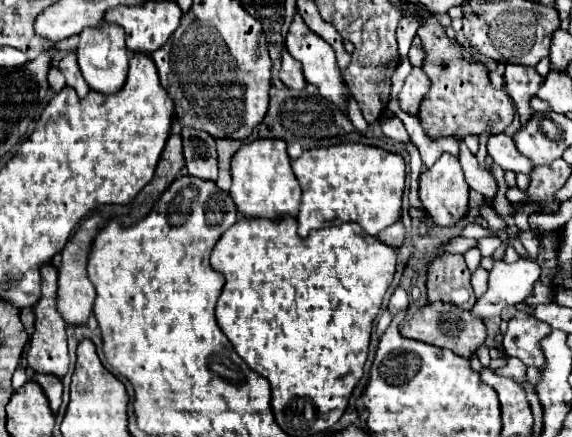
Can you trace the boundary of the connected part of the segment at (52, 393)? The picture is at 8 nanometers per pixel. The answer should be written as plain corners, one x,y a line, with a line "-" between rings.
36,374
36,382
42,386
52,412
58,412
60,404
62,404
62,382
58,376
50,376
50,374

